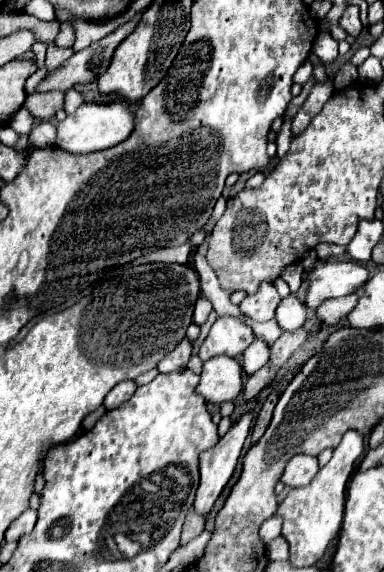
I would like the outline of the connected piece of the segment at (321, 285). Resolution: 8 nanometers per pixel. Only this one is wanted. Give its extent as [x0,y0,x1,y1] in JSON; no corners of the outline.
[306,260,368,308]

